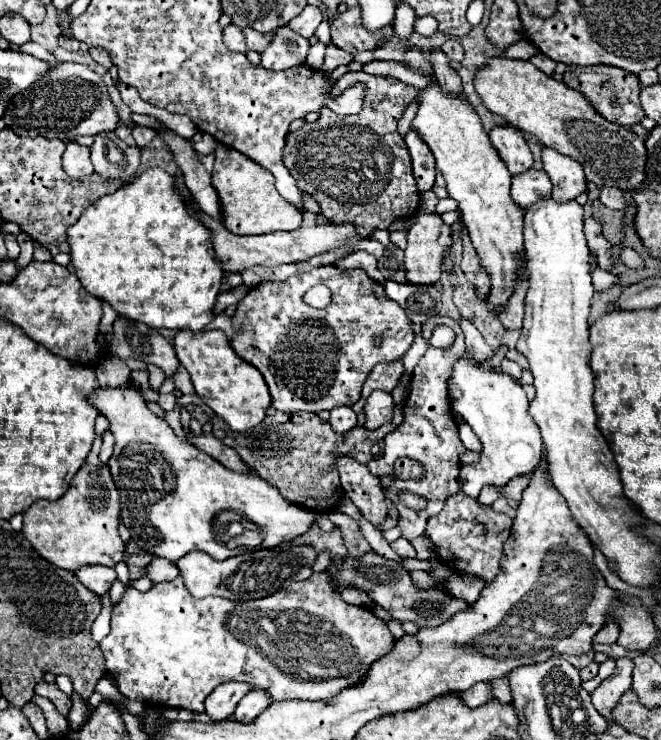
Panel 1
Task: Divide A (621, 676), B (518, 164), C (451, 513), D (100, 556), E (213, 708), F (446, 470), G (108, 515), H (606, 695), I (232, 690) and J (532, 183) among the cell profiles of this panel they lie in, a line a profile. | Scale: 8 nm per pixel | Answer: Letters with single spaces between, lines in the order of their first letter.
A H
B
C
D G
E I
F
J

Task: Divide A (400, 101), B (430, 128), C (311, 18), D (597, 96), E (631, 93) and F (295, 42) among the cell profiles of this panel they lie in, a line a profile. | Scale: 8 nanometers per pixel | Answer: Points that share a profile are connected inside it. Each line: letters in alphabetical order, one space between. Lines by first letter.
A
B
C
D E
F

